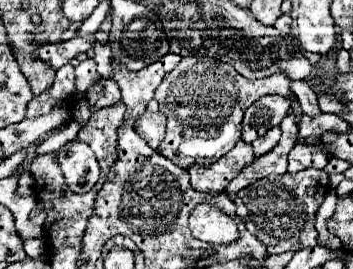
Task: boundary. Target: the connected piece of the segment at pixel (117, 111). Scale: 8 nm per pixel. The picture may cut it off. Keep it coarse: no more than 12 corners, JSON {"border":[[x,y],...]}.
{"border":[[124,103],[92,113],[78,141],[94,147],[102,177],[118,159]]}

